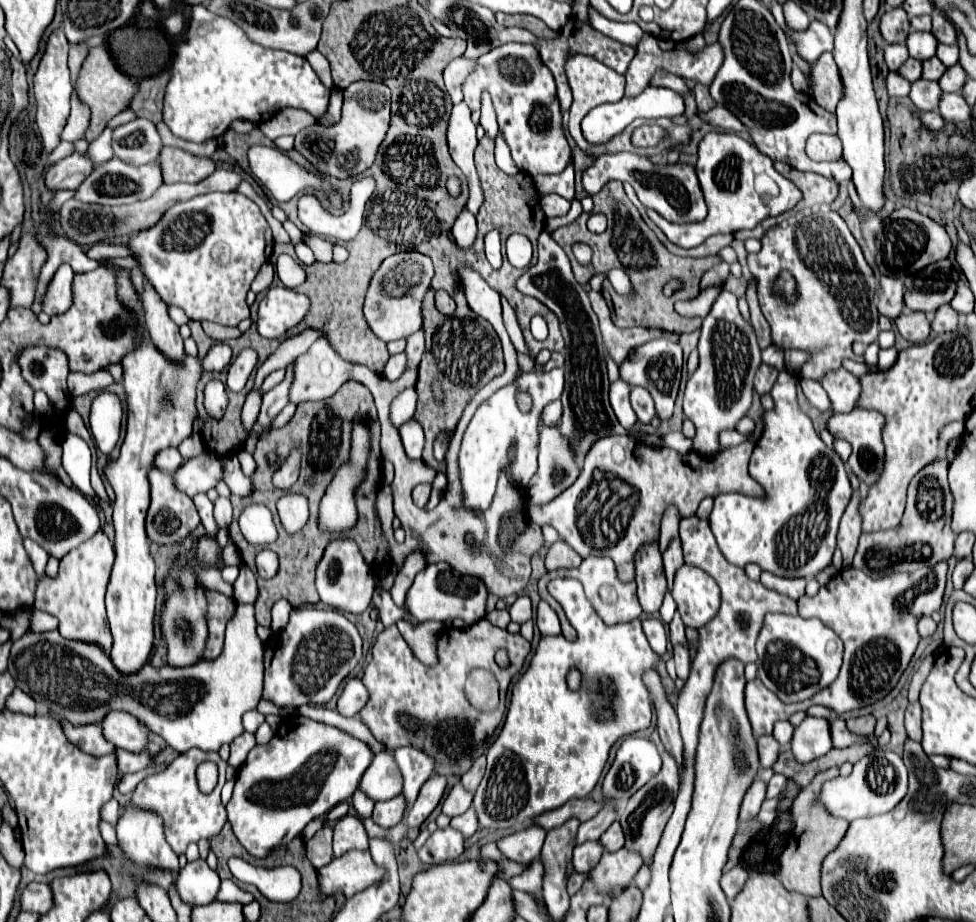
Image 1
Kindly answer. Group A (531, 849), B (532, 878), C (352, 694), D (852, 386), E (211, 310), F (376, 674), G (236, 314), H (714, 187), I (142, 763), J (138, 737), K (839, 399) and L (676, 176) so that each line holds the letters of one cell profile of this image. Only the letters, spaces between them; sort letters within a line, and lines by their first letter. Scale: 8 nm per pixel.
A
B
C
D K
E G
F
H
I
J
L

